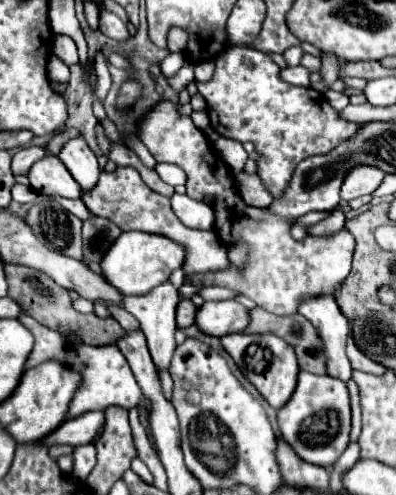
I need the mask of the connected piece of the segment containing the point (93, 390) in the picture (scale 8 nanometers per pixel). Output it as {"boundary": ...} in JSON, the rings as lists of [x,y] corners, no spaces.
{"boundary":[[[20,316],[18,320],[34,336],[34,348],[24,366],[26,370],[34,368],[36,364],[48,362],[48,360],[58,360],[60,364],[64,364],[66,368],[72,368],[74,372],[78,372],[82,376],[82,382],[70,400],[66,418],[74,418],[74,414],[84,414],[88,410],[104,410],[106,406],[122,406],[122,408],[130,410],[136,404],[144,402],[148,408],[148,402],[144,400],[144,396],[132,376],[132,370],[128,368],[128,362],[124,360],[124,354],[118,350],[118,346],[96,348],[96,346],[86,346],[86,344],[72,344],[64,334],[42,326],[38,320],[34,320],[30,316]]]}

